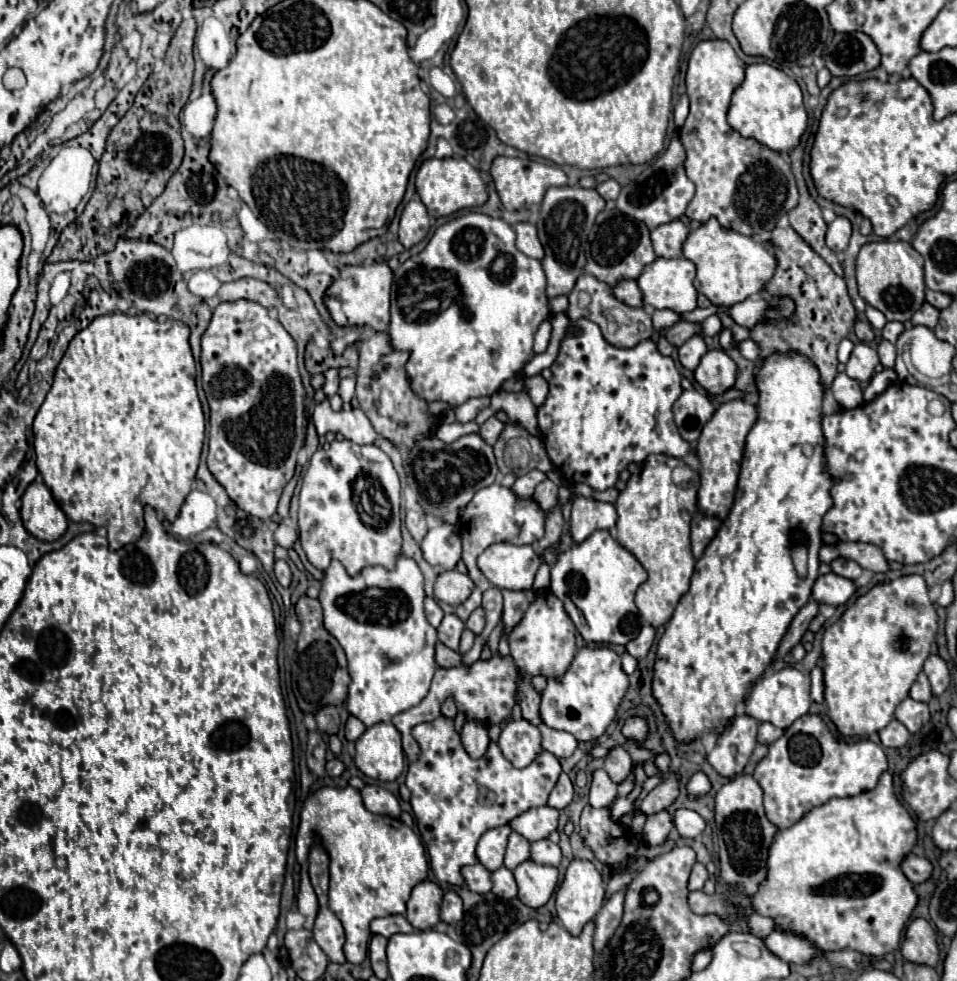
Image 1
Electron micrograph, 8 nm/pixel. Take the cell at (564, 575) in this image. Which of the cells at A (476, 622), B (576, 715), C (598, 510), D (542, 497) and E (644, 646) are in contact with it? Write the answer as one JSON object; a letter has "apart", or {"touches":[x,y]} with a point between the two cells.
{"A":"apart","B":{"touches":[600,644]},"C":{"touches":[591,534]},"D":"apart","E":{"touches":[637,635]}}

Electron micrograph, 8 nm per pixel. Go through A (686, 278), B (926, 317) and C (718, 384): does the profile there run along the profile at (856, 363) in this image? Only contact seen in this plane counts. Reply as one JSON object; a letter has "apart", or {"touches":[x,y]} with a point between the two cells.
{"A":"apart","B":"apart","C":"apart"}

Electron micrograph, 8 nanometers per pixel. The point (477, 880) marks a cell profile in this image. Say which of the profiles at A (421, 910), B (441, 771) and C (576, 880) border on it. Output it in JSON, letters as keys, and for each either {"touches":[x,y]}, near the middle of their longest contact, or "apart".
{"A":"apart","B":{"touches":[461,869]},"C":"apart"}

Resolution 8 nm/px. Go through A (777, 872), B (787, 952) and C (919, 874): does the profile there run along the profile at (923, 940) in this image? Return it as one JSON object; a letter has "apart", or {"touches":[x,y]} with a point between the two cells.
{"A":{"touches":[904,933]},"B":"apart","C":"apart"}

